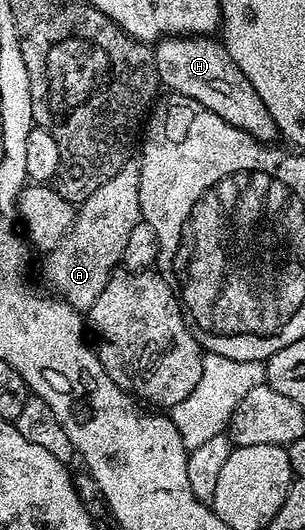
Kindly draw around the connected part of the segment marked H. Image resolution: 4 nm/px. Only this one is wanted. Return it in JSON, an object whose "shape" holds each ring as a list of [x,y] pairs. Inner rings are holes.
{"shape":[[[208,35],[191,37],[165,37],[155,42],[154,52],[156,66],[160,76],[160,84],[169,94],[177,93],[186,99],[194,99],[194,103],[202,103],[206,111],[214,111],[214,115],[226,119],[234,127],[246,131],[255,141],[272,143],[280,137],[278,127],[274,123],[274,115],[266,111],[266,103],[254,91],[254,83],[246,79],[244,72],[230,59],[227,49],[219,40]]]}

